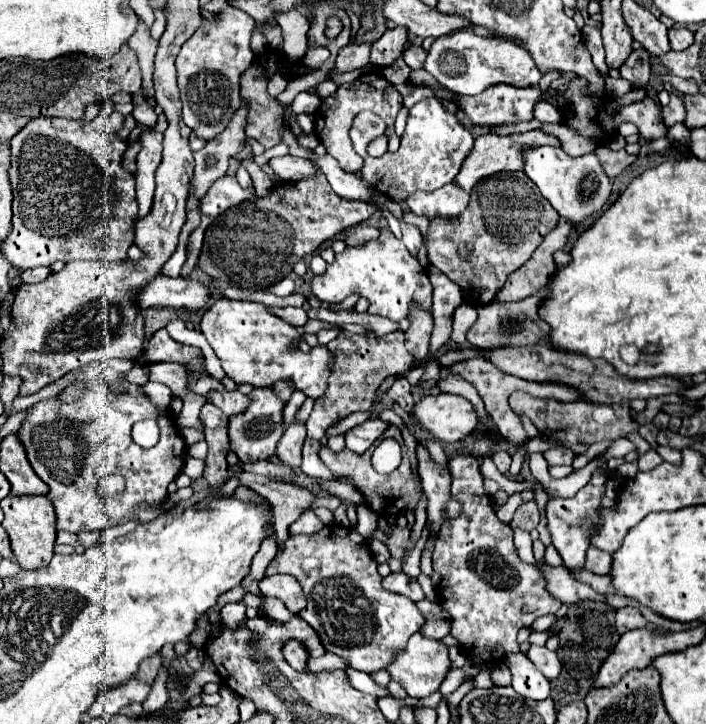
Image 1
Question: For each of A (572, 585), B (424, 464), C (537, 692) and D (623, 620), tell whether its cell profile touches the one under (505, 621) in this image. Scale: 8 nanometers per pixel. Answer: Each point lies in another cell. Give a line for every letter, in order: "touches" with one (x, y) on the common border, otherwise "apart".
A: touches (547, 588)
B: touches (450, 479)
C: touches (509, 653)
D: apart

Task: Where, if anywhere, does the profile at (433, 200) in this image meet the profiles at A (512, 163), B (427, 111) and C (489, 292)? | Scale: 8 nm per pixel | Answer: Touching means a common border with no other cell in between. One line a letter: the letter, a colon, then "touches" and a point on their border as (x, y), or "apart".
A: touches (461, 187)
B: touches (428, 191)
C: touches (455, 216)

